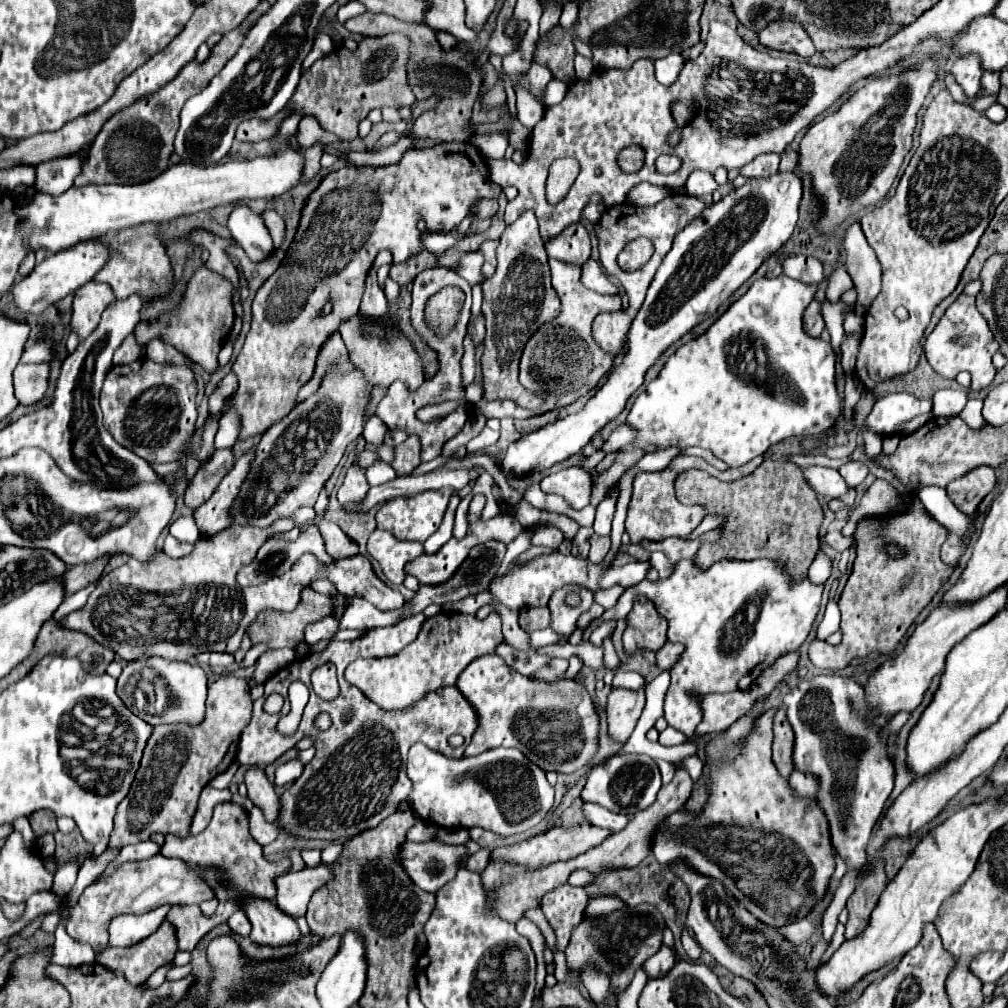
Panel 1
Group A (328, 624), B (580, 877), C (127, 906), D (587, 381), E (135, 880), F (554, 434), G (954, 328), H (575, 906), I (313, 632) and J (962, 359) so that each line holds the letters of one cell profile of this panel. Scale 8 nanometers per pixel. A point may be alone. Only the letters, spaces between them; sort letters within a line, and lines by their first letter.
A I
B
C E
D
F
G J
H

